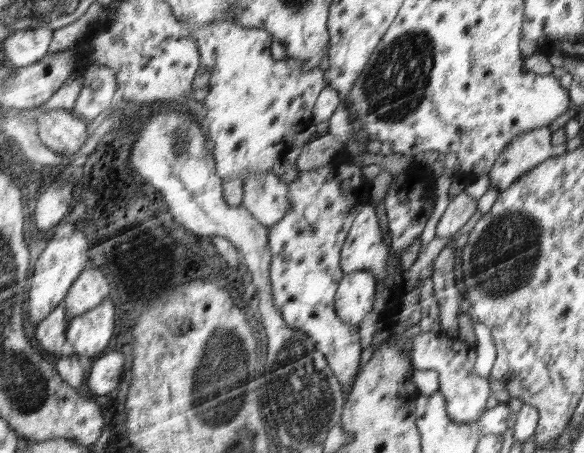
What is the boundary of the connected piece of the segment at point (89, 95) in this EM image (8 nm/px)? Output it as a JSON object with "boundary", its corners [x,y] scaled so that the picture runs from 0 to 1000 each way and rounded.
{"boundary":[[[152,146],[149,152],[139,161],[142,170],[142,183],[139,183],[139,205],[132,212],[125,236],[120,241],[120,247],[135,260],[142,260],[152,269],[152,263],[159,263],[159,274],[163,260],[180,241],[190,232],[190,223],[195,219],[193,208],[199,199],[199,179],[190,161],[190,150],[187,146]]]}

